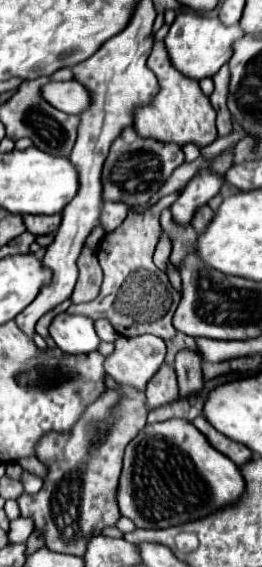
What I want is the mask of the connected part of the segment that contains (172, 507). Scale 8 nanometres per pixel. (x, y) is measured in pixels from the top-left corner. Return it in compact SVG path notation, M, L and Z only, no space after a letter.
M184 419L146 425L126 447L118 487L120 513L142 529L168 529L214 511L236 505L246 493L246 481L234 461L212 449L210 441Z

